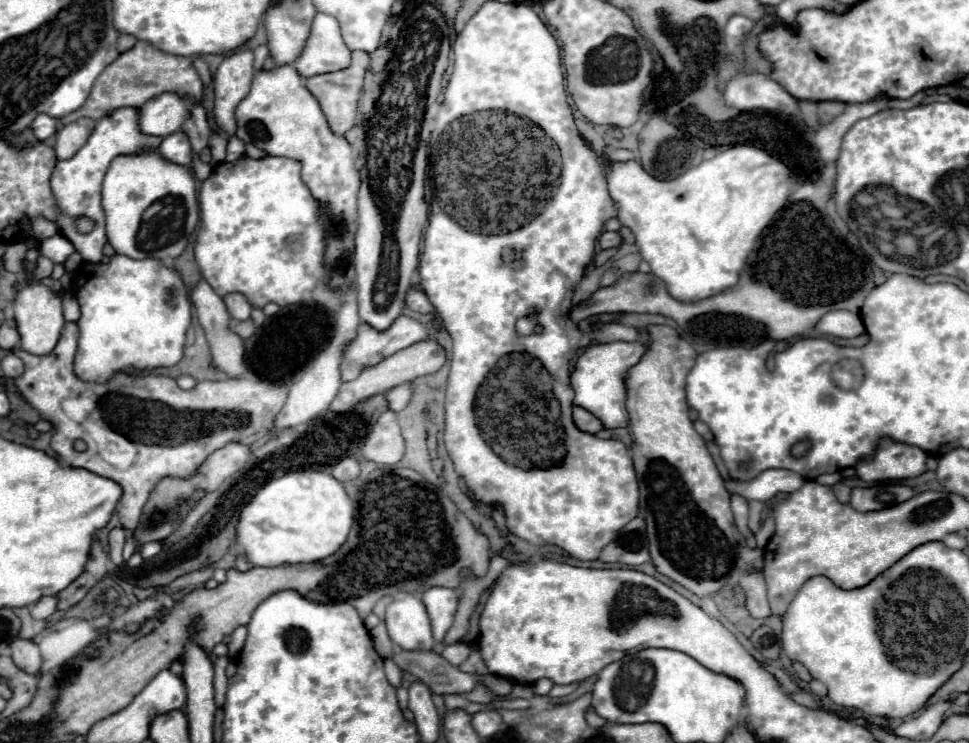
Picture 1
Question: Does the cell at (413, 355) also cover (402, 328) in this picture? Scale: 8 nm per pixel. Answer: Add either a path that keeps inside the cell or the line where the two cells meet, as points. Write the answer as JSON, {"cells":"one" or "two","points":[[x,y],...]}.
{"cells":"two","points":[[361,370],[361,367],[365,367],[366,364],[377,363],[382,356],[395,354],[397,351],[412,346],[412,344],[435,337]]}

